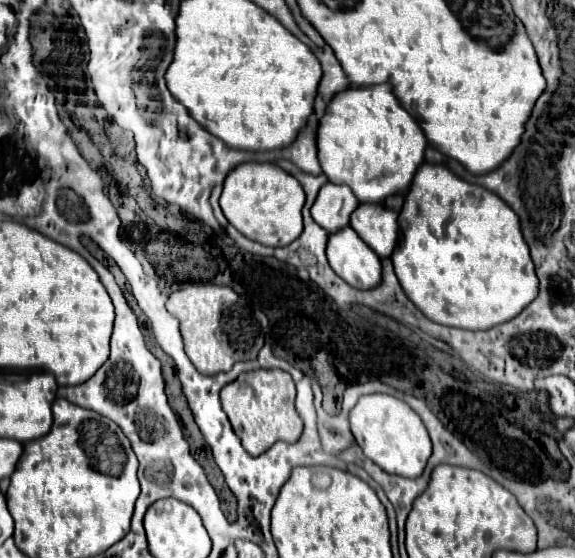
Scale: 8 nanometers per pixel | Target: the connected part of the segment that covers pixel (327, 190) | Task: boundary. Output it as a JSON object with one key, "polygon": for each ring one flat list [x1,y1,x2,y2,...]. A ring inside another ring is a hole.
{"polygon":[[325,183,311,207,311,215,327,233,335,233,349,225,349,215,357,205,359,201,347,185]]}

